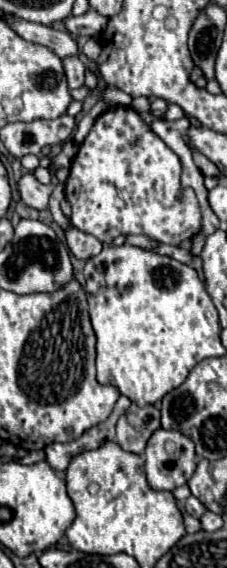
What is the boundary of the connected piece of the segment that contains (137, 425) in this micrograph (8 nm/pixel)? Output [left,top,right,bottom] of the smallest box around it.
[115,403,161,455]

